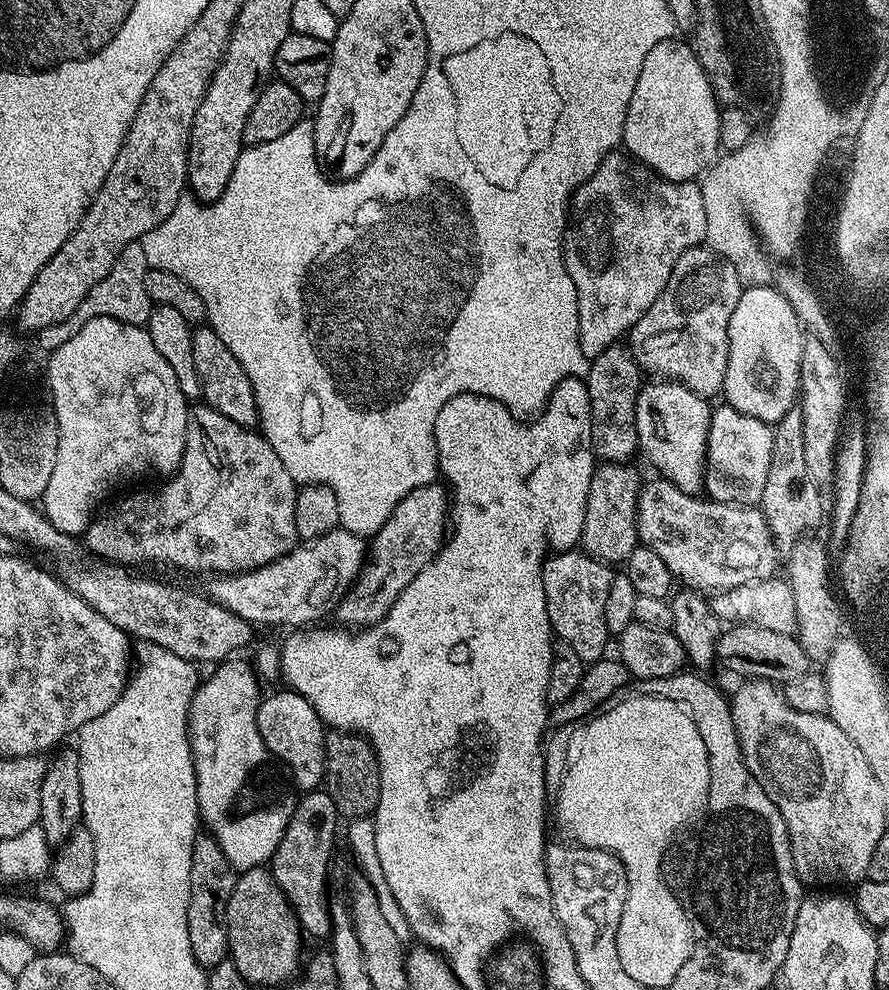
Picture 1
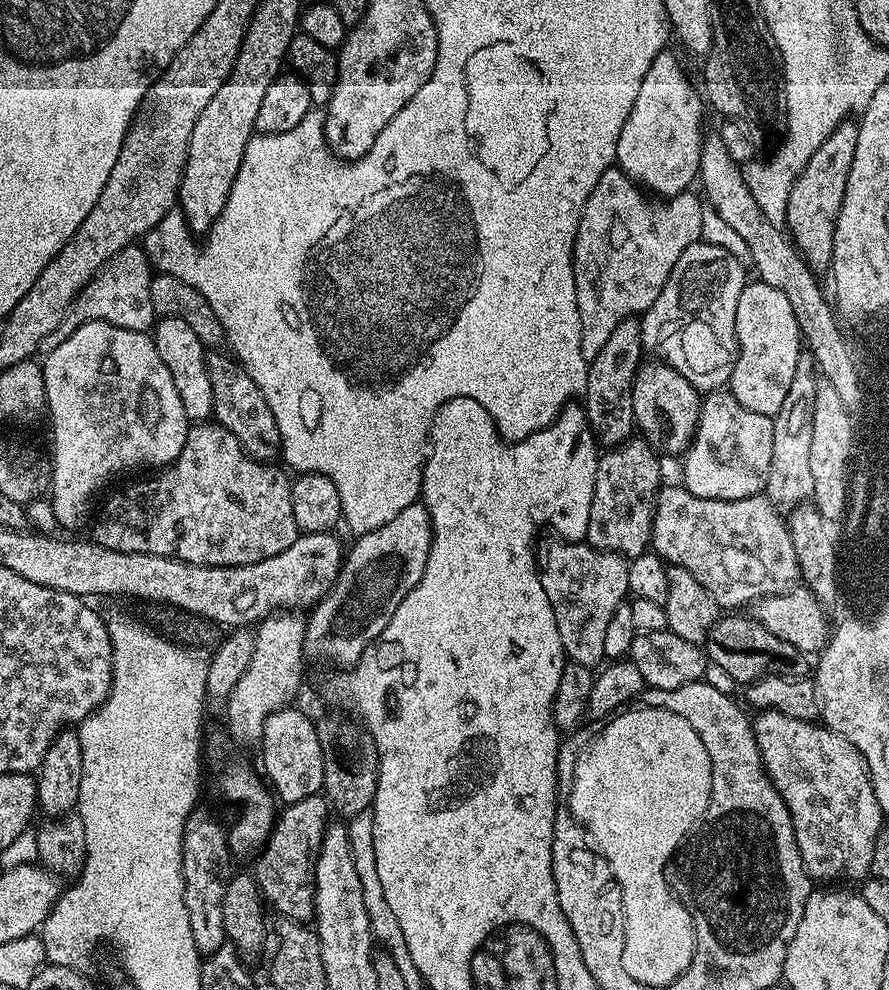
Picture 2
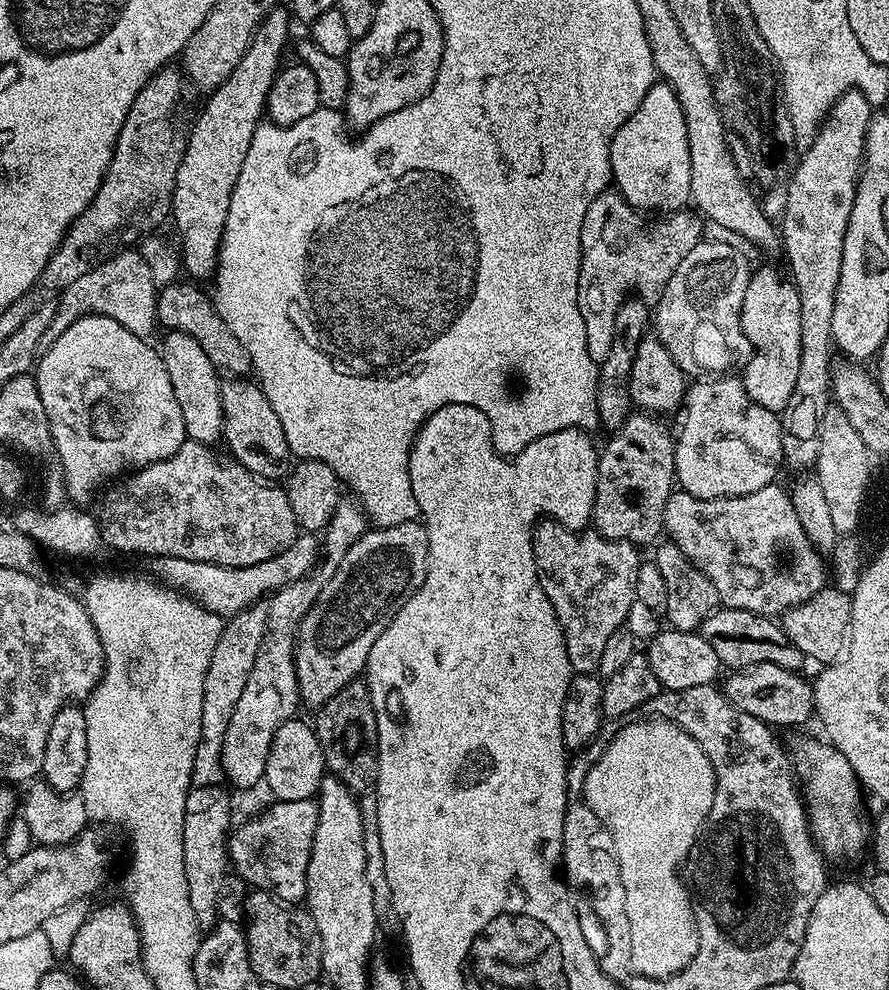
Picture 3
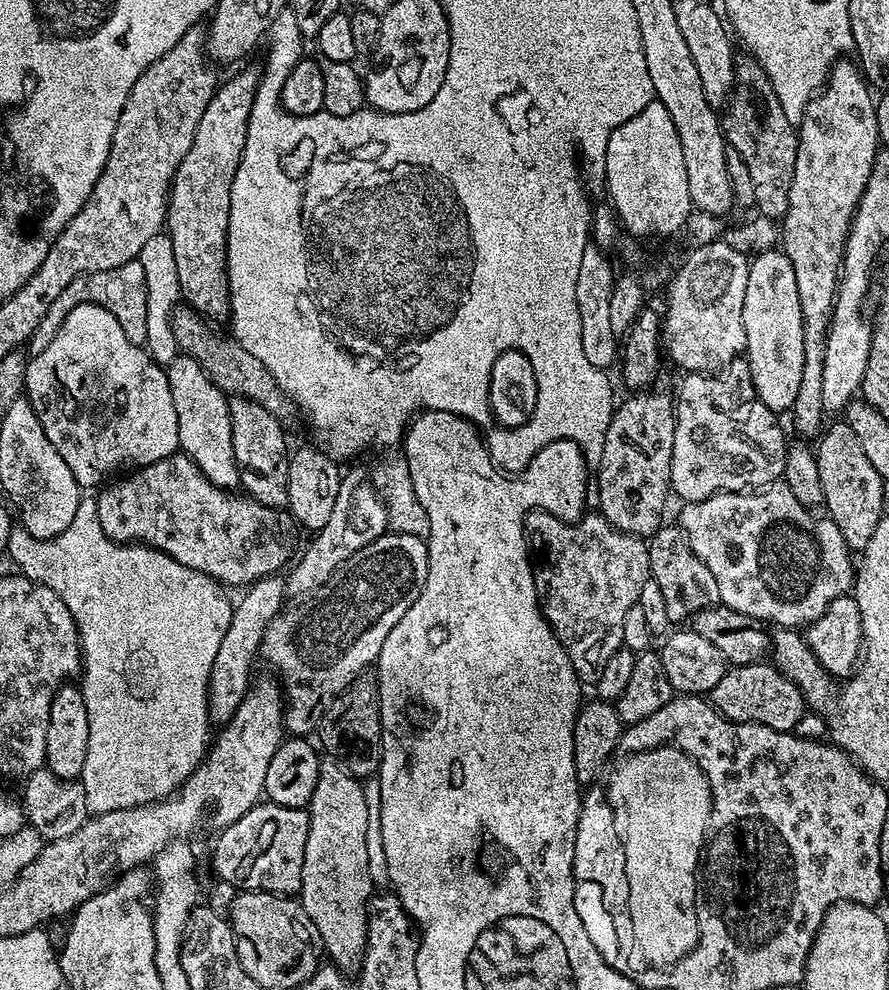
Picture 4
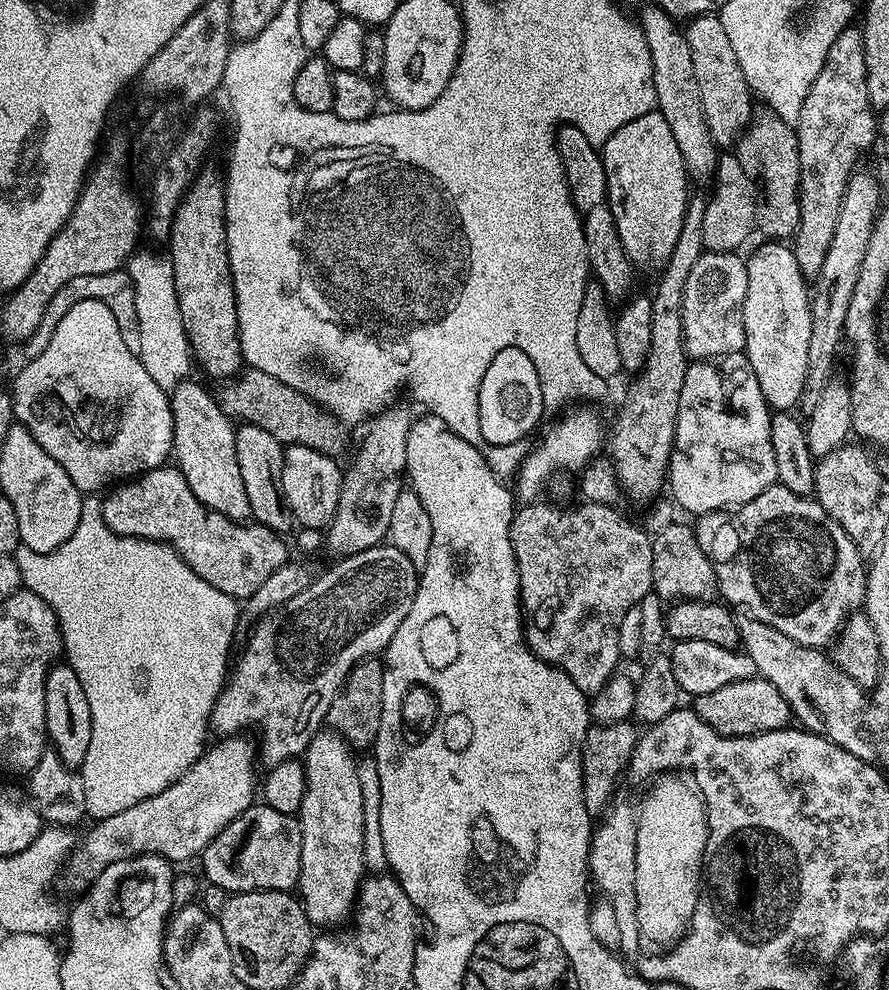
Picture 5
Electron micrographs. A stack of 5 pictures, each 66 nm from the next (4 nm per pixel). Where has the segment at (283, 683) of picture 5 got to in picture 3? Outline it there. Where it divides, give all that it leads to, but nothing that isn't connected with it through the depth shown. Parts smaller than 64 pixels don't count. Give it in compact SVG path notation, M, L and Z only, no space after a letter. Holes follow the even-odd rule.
M414 519L410 522L402 522L398 526L386 526L385 528L373 527L371 530L365 532L362 538L358 538L358 542L354 542L354 546L350 546L350 550L346 550L346 558L342 558L342 562L338 566L334 578L330 578L326 582L322 594L318 594L314 606L310 606L310 610L302 618L300 628L296 632L296 673L298 674L300 698L305 705L309 704L309 709L315 710L319 708L320 705L325 704L330 698L334 698L334 694L338 694L351 680L357 679L357 677L365 671L368 663L368 655L374 646L374 642L378 642L382 630L386 630L386 626L390 626L394 614L398 614L398 610L402 610L402 606L406 606L406 602L410 597L419 590L427 573L428 531L424 528L423 523L421 523L419 519Z

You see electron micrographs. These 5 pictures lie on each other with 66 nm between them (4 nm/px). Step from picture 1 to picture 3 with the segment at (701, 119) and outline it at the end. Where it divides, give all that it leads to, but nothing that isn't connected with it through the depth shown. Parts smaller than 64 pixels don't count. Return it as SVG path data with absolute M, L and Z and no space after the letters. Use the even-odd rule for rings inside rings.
M657 82L642 98L642 106L622 122L618 134L610 142L610 166L615 191L630 202L630 206L644 214L671 214L689 207L690 194L690 142L686 138L686 118L682 106L669 84Z

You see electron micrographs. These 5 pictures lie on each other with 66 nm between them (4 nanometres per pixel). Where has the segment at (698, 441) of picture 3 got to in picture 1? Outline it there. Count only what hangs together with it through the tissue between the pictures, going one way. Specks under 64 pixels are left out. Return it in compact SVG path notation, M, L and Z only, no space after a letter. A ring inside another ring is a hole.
M727 402L713 407L708 431L708 445L704 455L704 486L703 491L709 497L723 504L741 506L759 505L762 490L766 490L766 474L770 474L770 458L774 454L772 441L773 425L762 422L758 418L750 418L750 414L742 414L734 410Z

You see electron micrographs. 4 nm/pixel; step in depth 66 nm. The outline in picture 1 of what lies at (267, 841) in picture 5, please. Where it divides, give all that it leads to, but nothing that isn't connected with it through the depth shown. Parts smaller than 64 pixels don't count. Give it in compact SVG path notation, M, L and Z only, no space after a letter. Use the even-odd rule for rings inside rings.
M327 790L303 793L296 801L296 809L270 861L274 882L291 904L301 929L312 936L332 935L332 913L328 900L328 863L336 844L336 807Z

